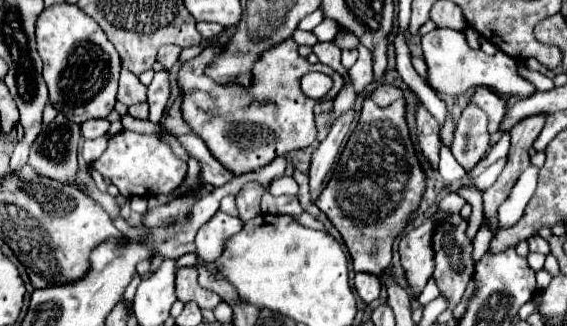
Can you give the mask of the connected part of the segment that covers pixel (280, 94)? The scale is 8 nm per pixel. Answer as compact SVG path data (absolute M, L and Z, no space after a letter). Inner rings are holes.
M293 38L283 40L281 44L265 50L251 68L249 86L235 84L217 84L209 76L205 76L205 68L209 62L223 52L223 46L205 48L199 56L185 62L177 76L177 86L181 88L181 114L183 120L191 126L201 140L205 140L209 152L225 168L229 168L235 176L255 172L267 166L277 156L289 154L293 150L301 150L311 146L317 140L315 128L315 104L319 100L307 98L301 92L299 78L305 72L323 72L333 78L333 88L323 100L335 100L339 90L343 88L343 76L331 70L325 64L309 64L307 58L301 58L297 52L297 42Z

